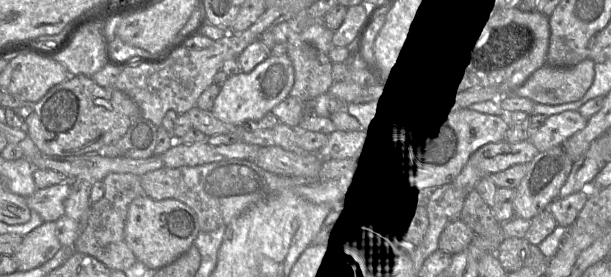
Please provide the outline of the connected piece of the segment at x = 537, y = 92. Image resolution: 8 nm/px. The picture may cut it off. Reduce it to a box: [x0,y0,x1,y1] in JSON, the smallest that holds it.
[512,58,595,105]

